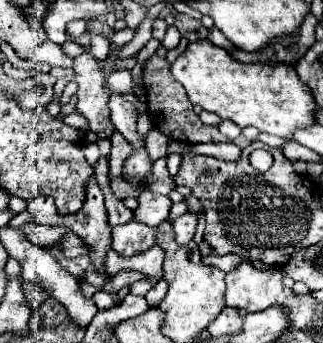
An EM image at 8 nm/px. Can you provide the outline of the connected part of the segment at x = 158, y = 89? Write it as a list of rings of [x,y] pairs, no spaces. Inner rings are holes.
[[[158,49],[146,63],[144,63],[144,89],[146,89],[146,103],[148,103],[148,113],[152,115],[154,125],[168,135],[170,139],[182,141],[182,143],[222,143],[226,137],[218,131],[218,127],[204,125],[200,117],[192,111],[192,103],[188,95],[184,95],[184,89],[178,81],[174,81],[170,73],[170,65],[164,59],[166,49]]]

